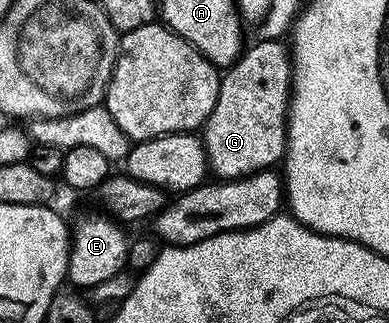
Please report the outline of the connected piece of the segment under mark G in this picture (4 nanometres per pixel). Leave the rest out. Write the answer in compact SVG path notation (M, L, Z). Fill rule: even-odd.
M259 39L255 43L256 45L248 44L239 60L222 74L217 103L213 107L206 125L201 130L201 140L203 149L207 153L210 172L215 173L216 178L225 181L234 181L236 177L248 177L251 173L278 166L282 162L283 154L287 151L287 102L291 100L291 55L288 46L282 40L265 41Z

